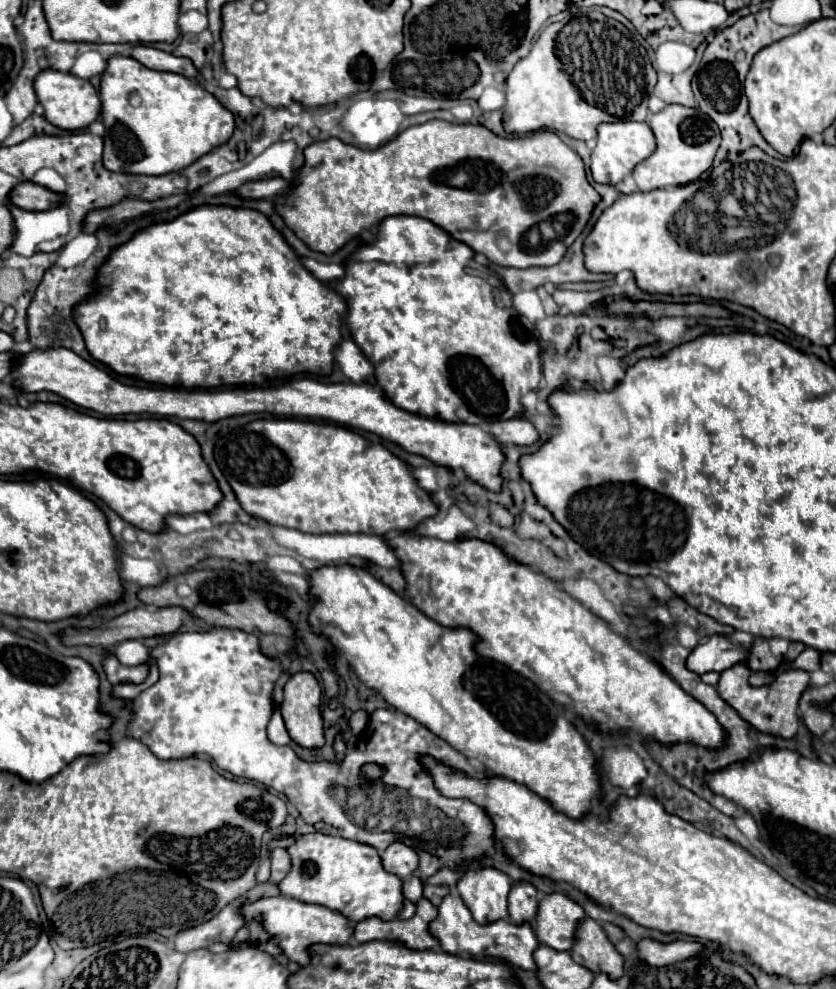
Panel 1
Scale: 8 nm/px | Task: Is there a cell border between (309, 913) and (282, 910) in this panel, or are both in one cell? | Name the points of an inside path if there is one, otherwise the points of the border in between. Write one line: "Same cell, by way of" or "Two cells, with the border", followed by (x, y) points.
Same cell, by way of (308, 915), (290, 922)

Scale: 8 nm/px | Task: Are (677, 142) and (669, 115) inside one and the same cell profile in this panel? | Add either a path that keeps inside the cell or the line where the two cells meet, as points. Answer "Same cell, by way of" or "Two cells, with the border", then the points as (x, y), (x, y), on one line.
Same cell, by way of (669, 125)

